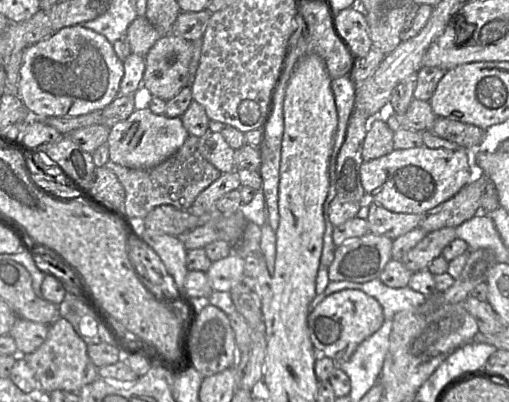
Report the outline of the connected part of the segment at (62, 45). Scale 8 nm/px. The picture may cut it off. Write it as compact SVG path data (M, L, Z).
M80 24L64 27L23 52L16 94L32 118L78 117L103 110L118 95L123 61L101 34Z

